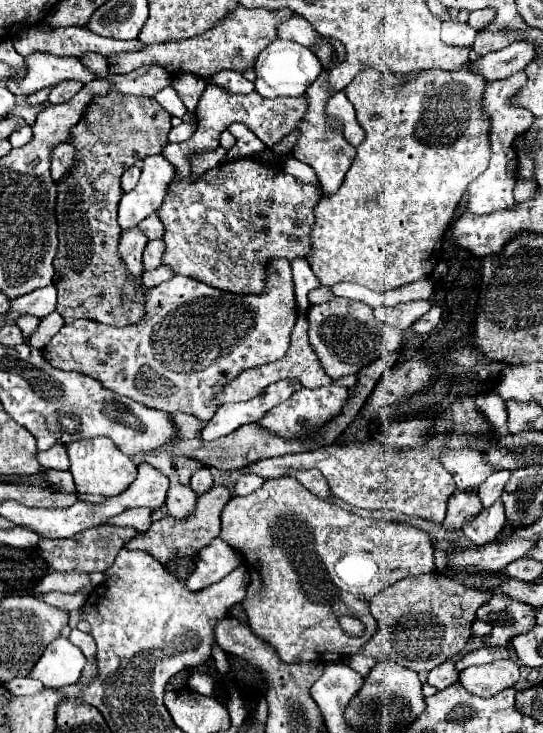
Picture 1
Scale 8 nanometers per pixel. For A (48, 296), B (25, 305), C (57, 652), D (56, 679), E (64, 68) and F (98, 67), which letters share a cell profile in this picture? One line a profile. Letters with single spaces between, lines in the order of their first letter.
A B
C D
E
F

